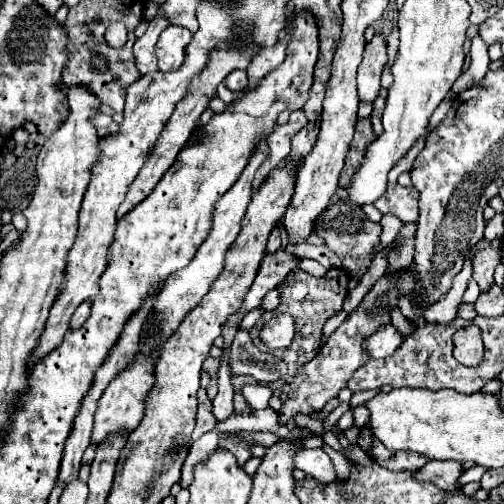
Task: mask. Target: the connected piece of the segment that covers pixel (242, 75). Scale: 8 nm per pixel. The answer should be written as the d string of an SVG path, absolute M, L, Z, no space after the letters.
M234 70L234 72L230 72L230 74L226 76L224 84L228 86L228 90L238 92L240 88L244 88L244 84L248 84L248 80L246 80L246 72L244 72L244 70Z

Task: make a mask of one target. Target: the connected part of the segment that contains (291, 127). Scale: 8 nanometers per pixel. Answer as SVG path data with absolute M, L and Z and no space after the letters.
M296 110L290 114L290 120L282 126L276 126L272 136L268 136L268 146L270 146L270 154L266 156L266 160L262 162L262 166L256 172L256 180L254 180L254 188L258 188L262 184L262 180L268 176L270 170L274 170L290 152L290 142L294 138L294 134L308 124L308 118L302 110Z

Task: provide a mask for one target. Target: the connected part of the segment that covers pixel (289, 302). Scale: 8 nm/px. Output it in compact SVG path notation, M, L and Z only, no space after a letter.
M330 268L322 278L316 278L316 276L312 276L312 274L306 274L306 272L298 270L296 276L294 276L288 284L280 284L278 290L280 290L280 308L276 308L276 310L272 310L272 312L266 312L266 314L258 320L258 324L250 330L254 344L264 352L264 342L260 342L260 338L258 338L262 326L264 326L272 316L278 316L278 314L282 314L282 312L290 312L290 314L294 316L294 324L296 324L294 346L290 346L288 350L284 350L284 352L280 354L280 356L288 362L288 378L270 384L272 390L281 389L284 382L289 383L290 380L296 376L296 372L298 372L306 362L310 362L310 360L318 354L324 324L326 324L326 320L328 320L330 316L334 316L336 312L342 310L342 302L344 302L346 294L348 294L348 274L346 274L342 268Z

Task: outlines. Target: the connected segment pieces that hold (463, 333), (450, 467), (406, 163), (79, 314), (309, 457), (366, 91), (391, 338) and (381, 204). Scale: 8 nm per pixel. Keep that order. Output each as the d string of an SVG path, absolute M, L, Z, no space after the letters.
M468 326L462 328L460 332L456 332L454 336L454 354L456 360L460 360L460 364L464 366L476 366L482 360L482 340L480 340L480 330L476 326Z
M428 460L428 464L420 470L416 470L416 480L420 482L432 482L444 492L456 492L460 490L458 486L458 476L462 468L460 464L452 464L450 460Z
M426 134L426 136L420 137L418 142L416 142L416 144L408 151L408 153L393 166L392 170L388 174L389 182L397 182L400 174L411 171L413 162L424 148L427 137L428 134Z
M90 300L82 302L82 304L76 308L76 312L74 312L72 320L70 320L70 328L72 328L72 330L82 328L82 324L84 324L84 322L88 320L88 316L90 316L90 308L92 308L92 302L90 302Z
M322 448L296 452L296 468L304 470L310 478L318 480L320 484L332 484L336 480L334 464Z
M374 36L364 50L364 58L358 66L358 100L374 102L380 90L380 74L386 64L386 40L382 36Z
M388 324L378 328L378 332L364 342L364 348L368 348L372 358L388 358L400 346L400 342L402 342L402 336L398 336L396 328Z
M390 184L388 192L376 202L376 208L382 214L394 214L402 222L416 222L418 220L418 200L416 190L404 188L400 184Z

